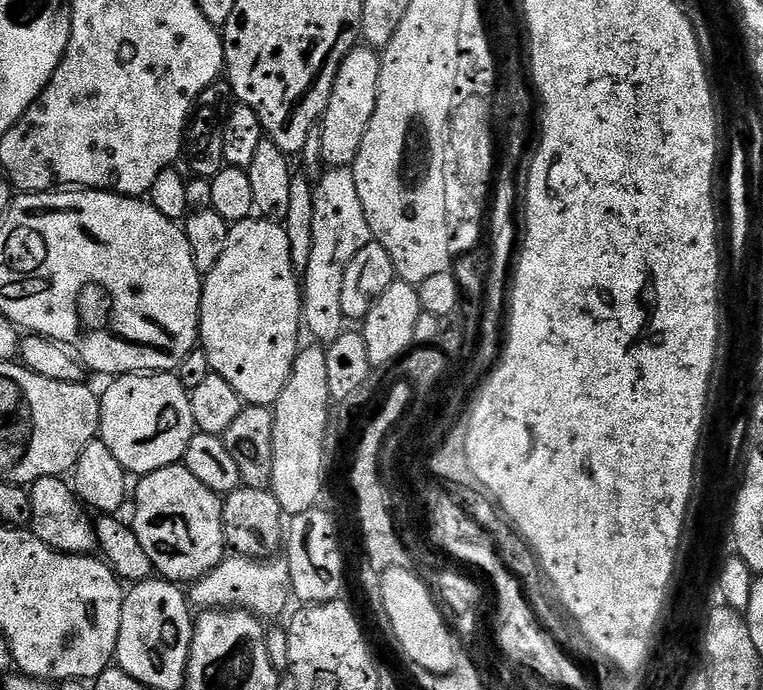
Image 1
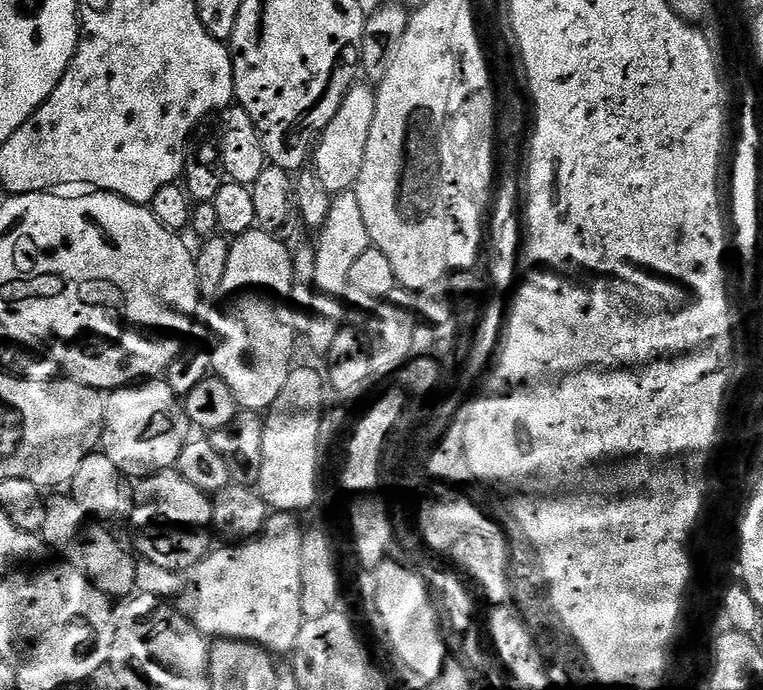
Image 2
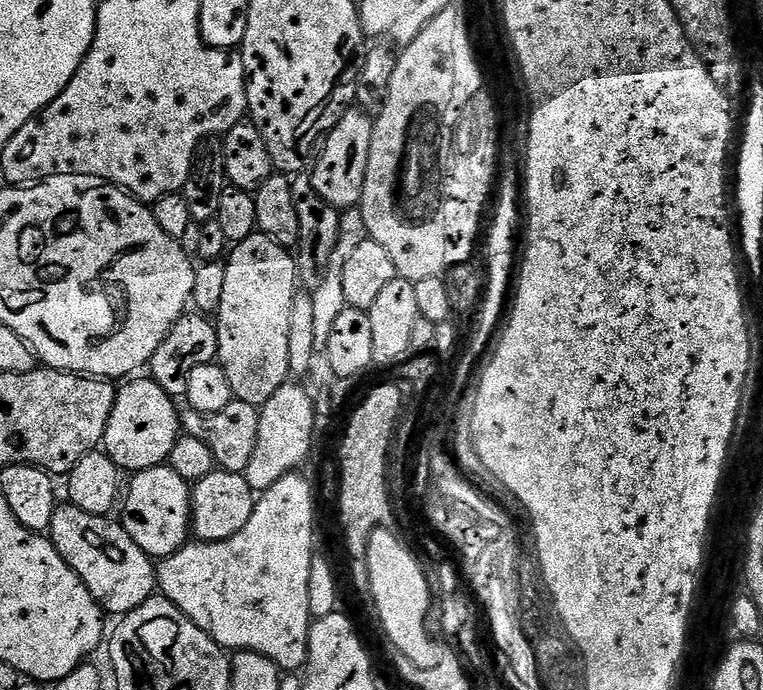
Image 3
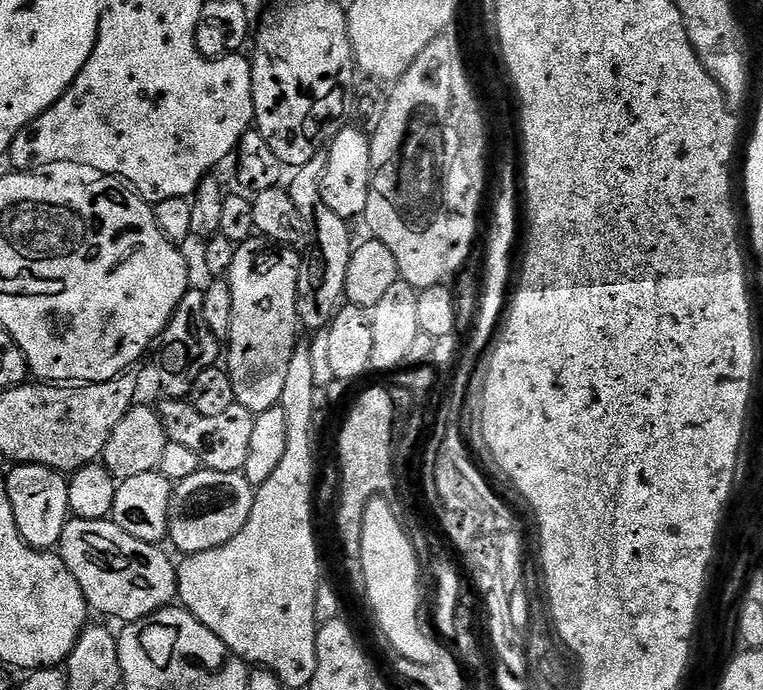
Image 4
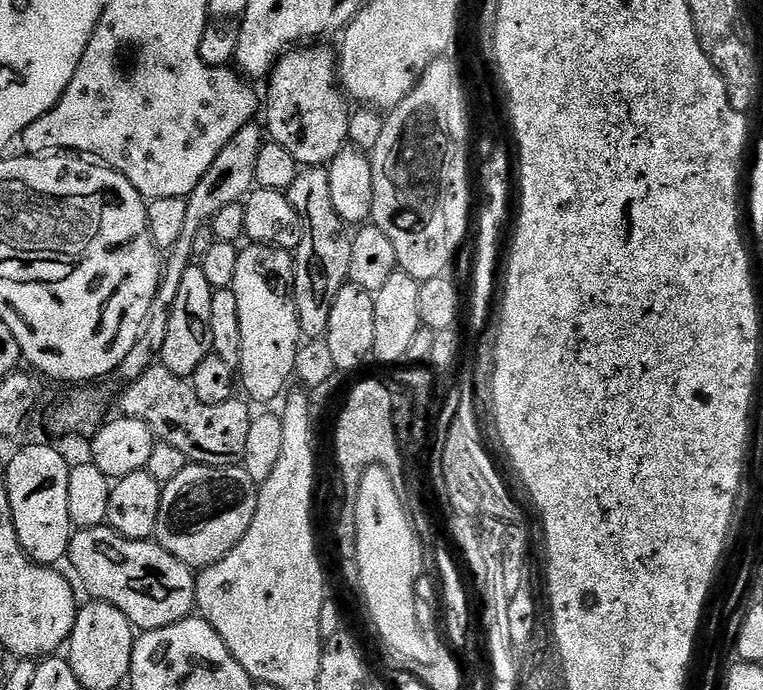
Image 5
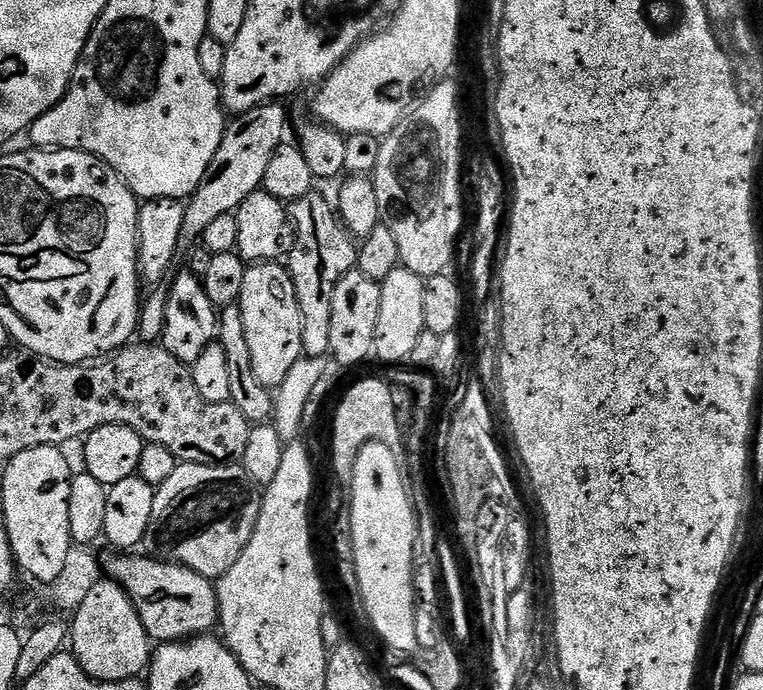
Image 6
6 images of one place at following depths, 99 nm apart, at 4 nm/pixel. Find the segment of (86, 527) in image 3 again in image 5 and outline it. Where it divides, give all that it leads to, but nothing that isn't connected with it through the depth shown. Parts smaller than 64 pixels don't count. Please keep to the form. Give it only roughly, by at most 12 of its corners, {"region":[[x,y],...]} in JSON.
{"region":[[72,533],[67,559],[92,600],[133,629],[196,608],[193,569],[151,539]]}

